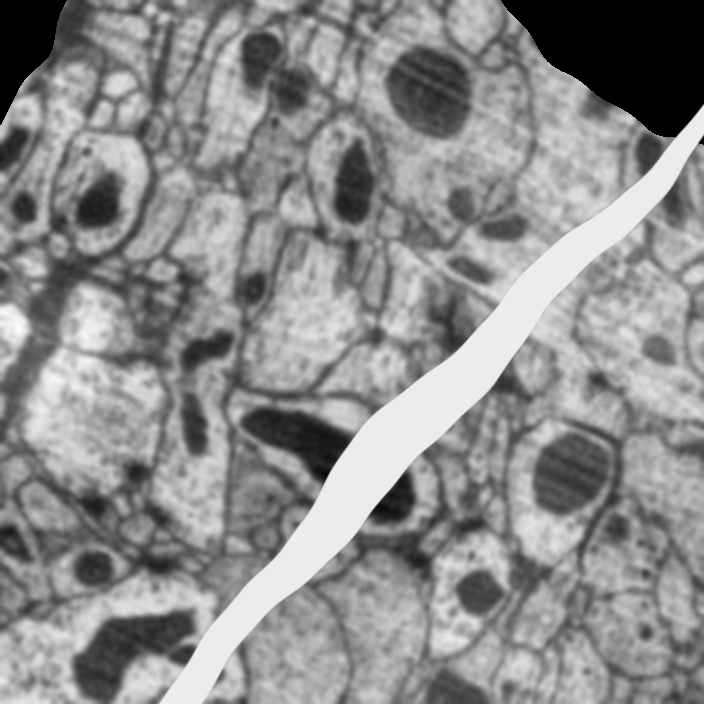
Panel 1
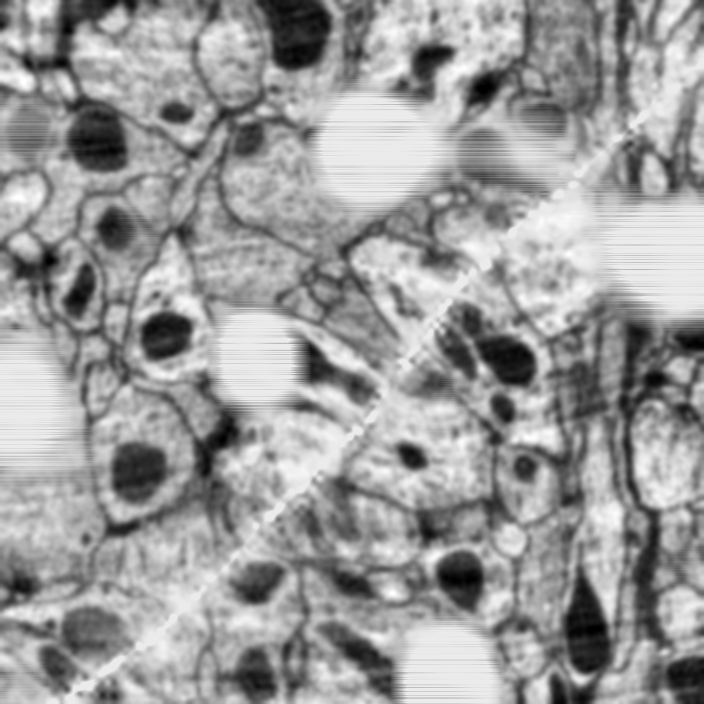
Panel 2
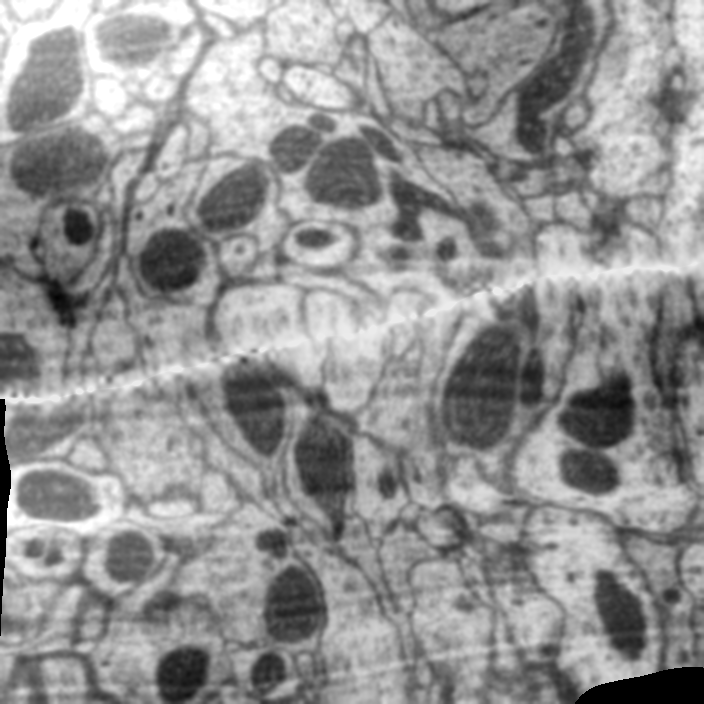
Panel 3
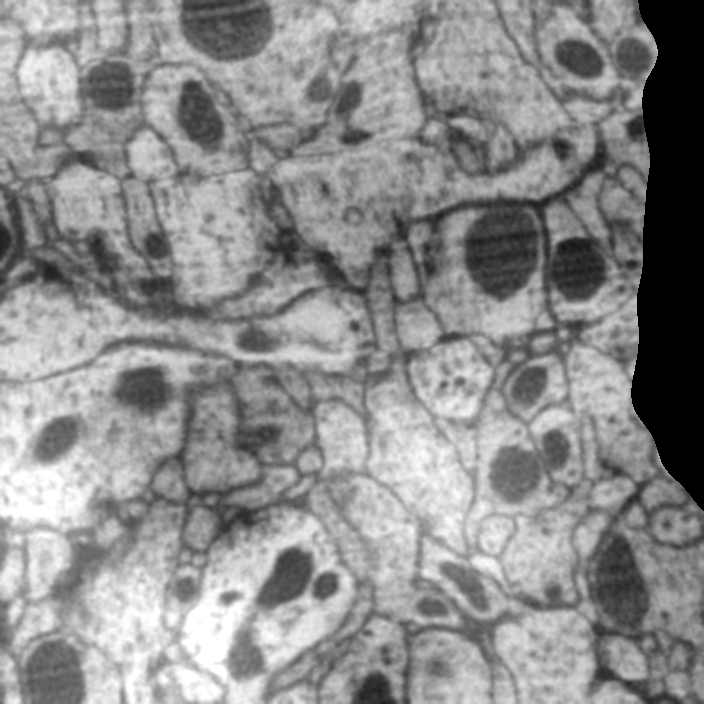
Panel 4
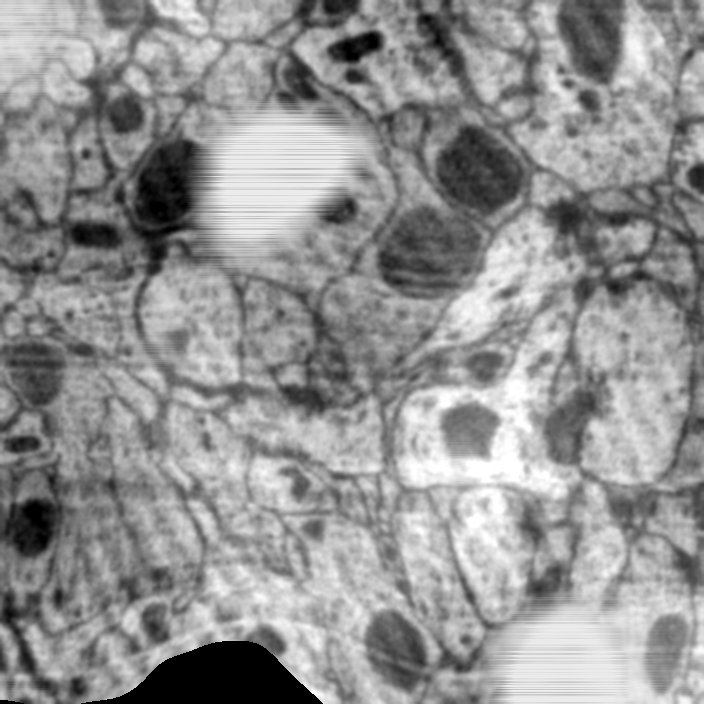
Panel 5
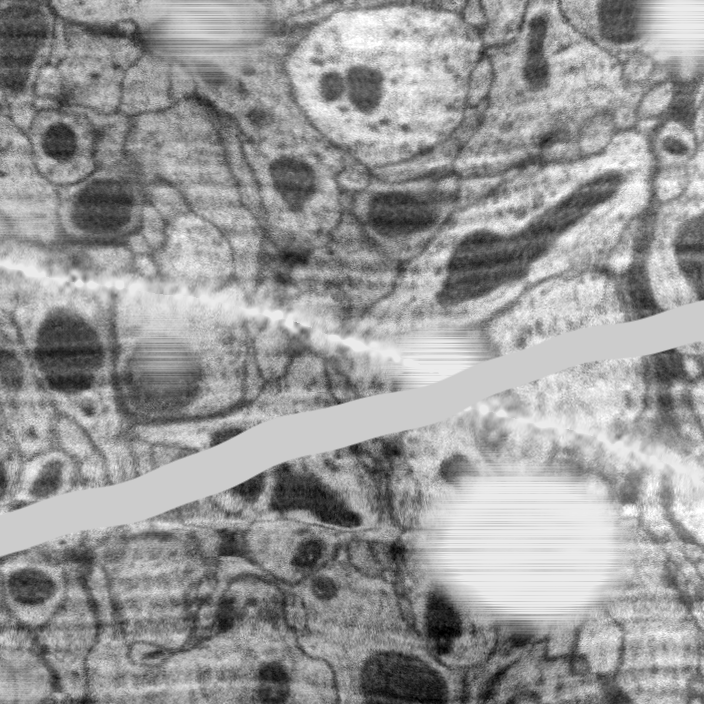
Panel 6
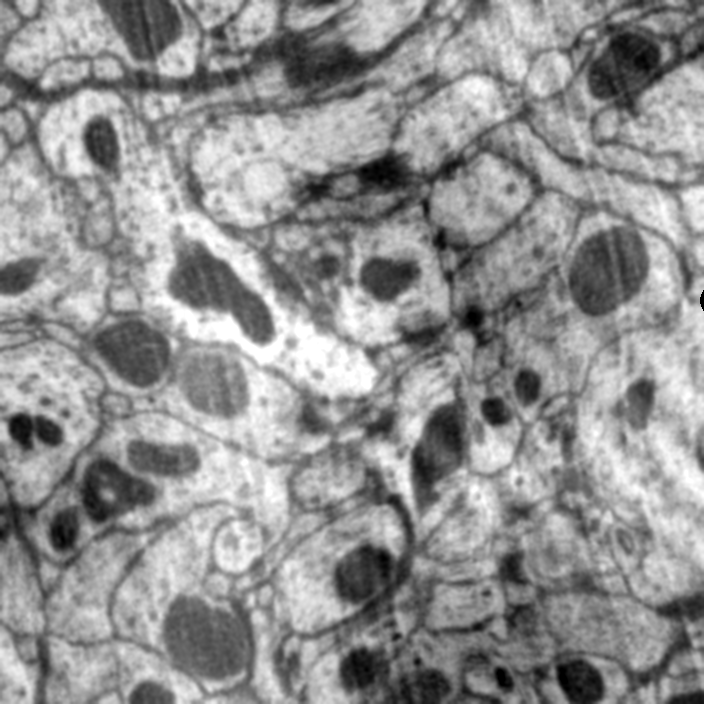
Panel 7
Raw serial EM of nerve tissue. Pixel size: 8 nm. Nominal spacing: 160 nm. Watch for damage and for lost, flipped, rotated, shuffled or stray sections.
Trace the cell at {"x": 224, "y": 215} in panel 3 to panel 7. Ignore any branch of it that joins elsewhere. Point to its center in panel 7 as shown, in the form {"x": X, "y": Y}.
{"x": 167, "y": 603}

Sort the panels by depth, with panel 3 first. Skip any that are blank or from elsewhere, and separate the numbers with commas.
3, 5, 7, 6, 4, 1, 2

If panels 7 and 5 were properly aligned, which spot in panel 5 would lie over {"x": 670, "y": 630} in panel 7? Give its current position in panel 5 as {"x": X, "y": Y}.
{"x": 61, "y": 652}

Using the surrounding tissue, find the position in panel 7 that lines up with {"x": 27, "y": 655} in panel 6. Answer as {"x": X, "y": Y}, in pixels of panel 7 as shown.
{"x": 656, "y": 674}

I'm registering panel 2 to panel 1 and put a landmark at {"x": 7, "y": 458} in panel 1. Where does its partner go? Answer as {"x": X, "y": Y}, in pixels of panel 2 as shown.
{"x": 628, "y": 181}

